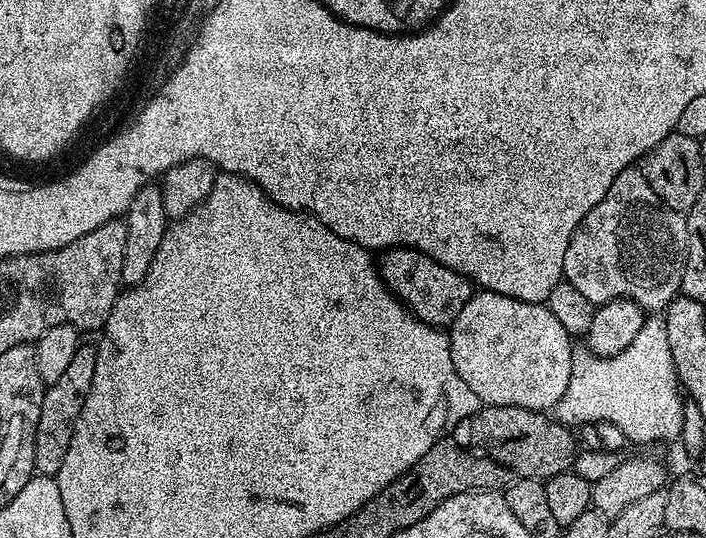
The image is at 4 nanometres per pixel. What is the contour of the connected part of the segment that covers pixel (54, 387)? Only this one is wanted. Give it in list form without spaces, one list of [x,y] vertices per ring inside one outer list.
[[[88,342],[81,343],[78,354],[74,354],[69,368],[62,373],[58,382],[47,385],[42,398],[42,414],[38,414],[38,430],[34,434],[34,462],[39,475],[55,478],[58,470],[62,470],[62,462],[66,462],[66,450],[70,450],[70,438],[76,429],[76,419],[86,402],[86,394],[90,394],[90,382],[94,382],[94,366],[96,365],[95,347]]]

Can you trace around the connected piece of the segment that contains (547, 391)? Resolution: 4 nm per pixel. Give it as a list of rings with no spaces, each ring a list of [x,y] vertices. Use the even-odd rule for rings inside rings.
[[[488,289],[478,290],[449,325],[448,333],[454,370],[483,405],[522,406],[548,412],[555,409],[569,386],[574,351],[572,337],[559,325],[558,318],[550,313],[547,305],[524,303]]]

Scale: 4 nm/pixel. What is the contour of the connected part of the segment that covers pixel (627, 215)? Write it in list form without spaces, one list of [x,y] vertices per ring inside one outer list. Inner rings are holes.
[[[633,166],[622,170],[614,182],[610,182],[610,190],[606,190],[606,198],[582,218],[578,230],[574,230],[574,238],[570,238],[570,246],[566,246],[563,279],[570,286],[575,286],[585,298],[590,298],[594,305],[602,305],[611,300],[632,300],[649,313],[656,314],[667,308],[673,298],[681,295],[682,270],[684,259],[688,253],[688,222],[681,213],[666,206],[650,190],[650,182],[646,182],[643,167]]]

